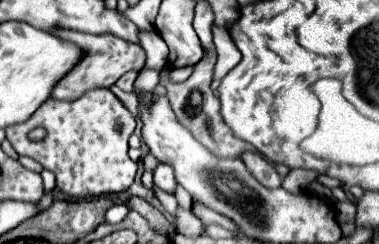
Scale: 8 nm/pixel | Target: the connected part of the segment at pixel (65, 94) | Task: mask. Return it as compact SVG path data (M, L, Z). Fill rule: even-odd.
M55 32L55 36L73 40L75 44L81 44L81 48L85 48L85 52L89 52L85 62L81 60L81 66L77 66L73 72L69 72L69 76L65 76L65 80L61 80L61 84L57 84L57 90L53 90L53 98L57 98L57 100L77 100L87 90L111 88L125 72L129 72L129 70L139 72L145 66L143 48L139 44L121 40L113 34L93 36L93 34L83 34L83 32Z

